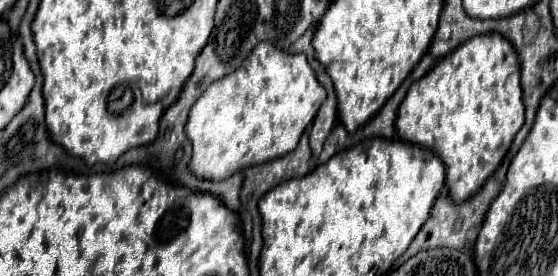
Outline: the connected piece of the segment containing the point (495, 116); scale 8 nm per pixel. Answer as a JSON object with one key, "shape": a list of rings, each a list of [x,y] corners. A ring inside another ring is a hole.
{"shape":[[[487,33],[471,37],[459,45],[451,55],[439,59],[433,69],[415,81],[397,113],[397,133],[409,143],[431,147],[447,167],[449,195],[453,201],[465,201],[475,195],[489,175],[495,173],[501,159],[509,151],[517,131],[523,127],[523,99],[521,99],[521,67],[515,47],[499,33]]]}

